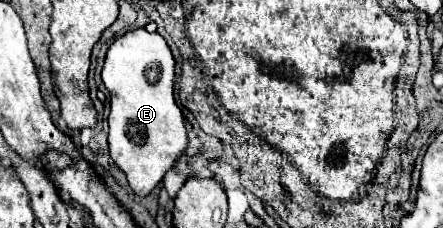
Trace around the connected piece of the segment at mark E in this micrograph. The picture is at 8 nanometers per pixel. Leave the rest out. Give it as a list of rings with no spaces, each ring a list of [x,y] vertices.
[[[138,28],[116,38],[106,52],[106,62],[102,68],[102,82],[110,94],[110,116],[108,116],[110,156],[114,164],[126,174],[130,188],[138,196],[146,196],[162,182],[166,170],[172,168],[174,160],[184,152],[188,144],[184,116],[174,98],[176,60],[164,36],[160,36],[158,32],[150,34],[146,28]]]

